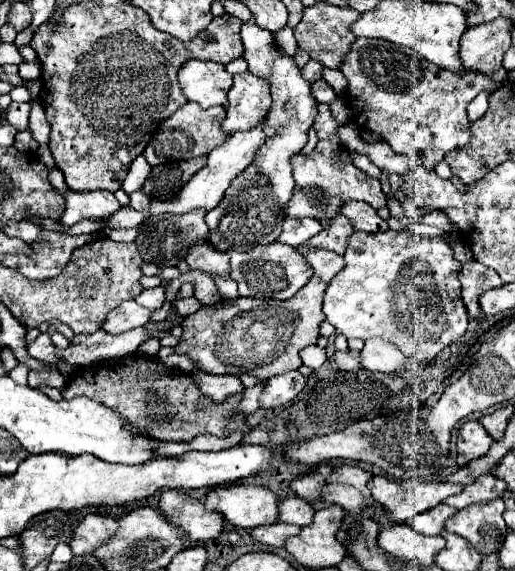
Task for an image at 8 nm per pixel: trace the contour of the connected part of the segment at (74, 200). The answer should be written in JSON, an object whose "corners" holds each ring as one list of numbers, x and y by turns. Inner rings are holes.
{"corners":[[68,190,64,194,66,200,66,212,62,216,62,224,72,226,82,218,108,218,114,214,120,204,116,196,108,190,96,190,96,192,72,192]]}

